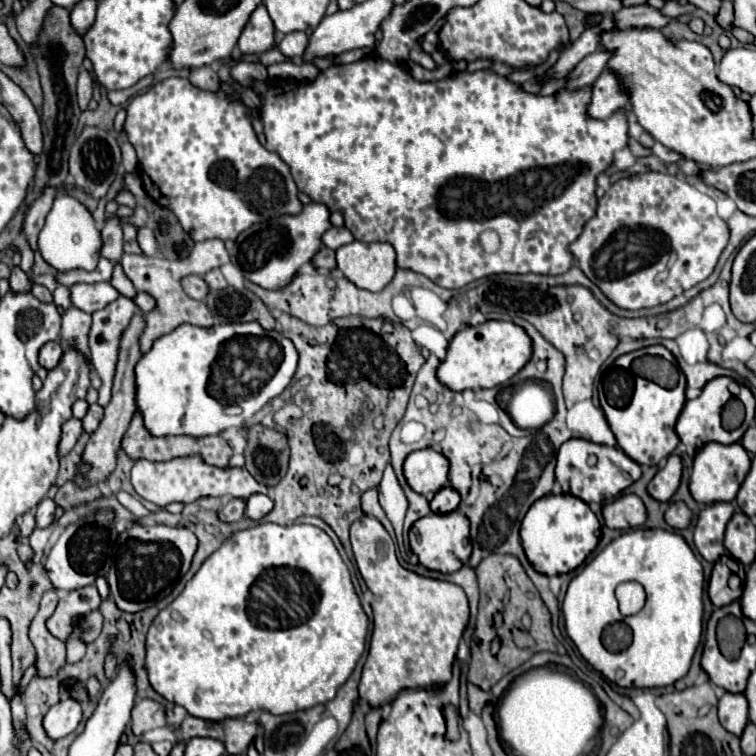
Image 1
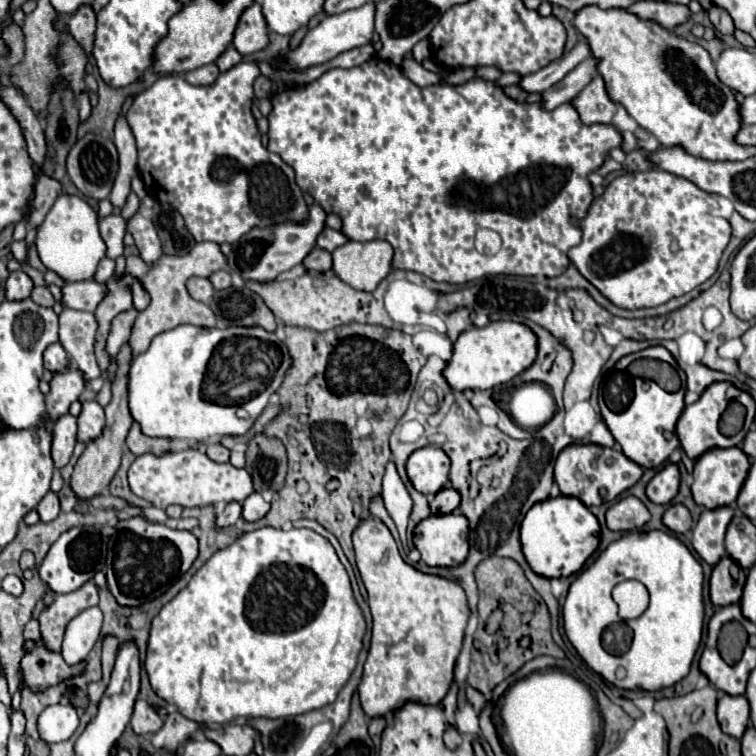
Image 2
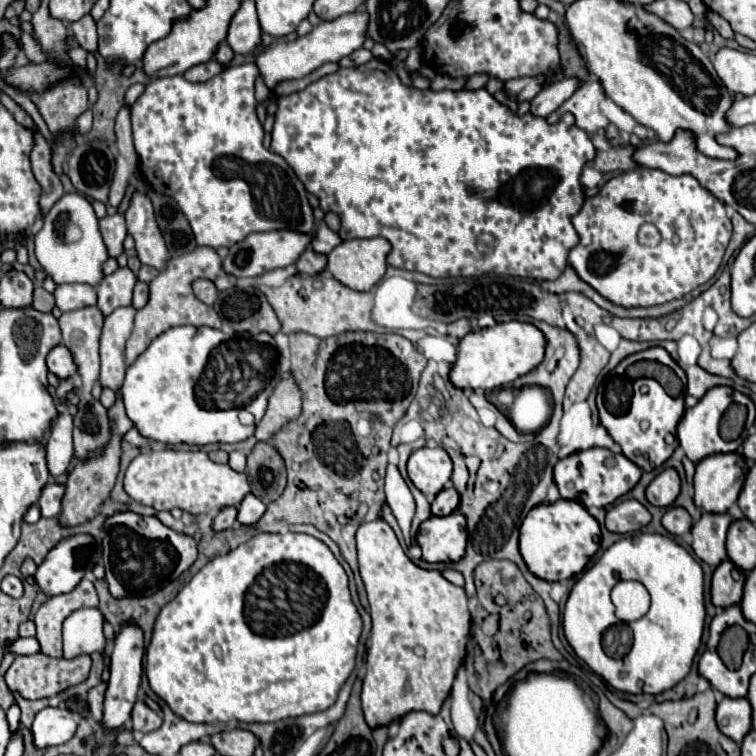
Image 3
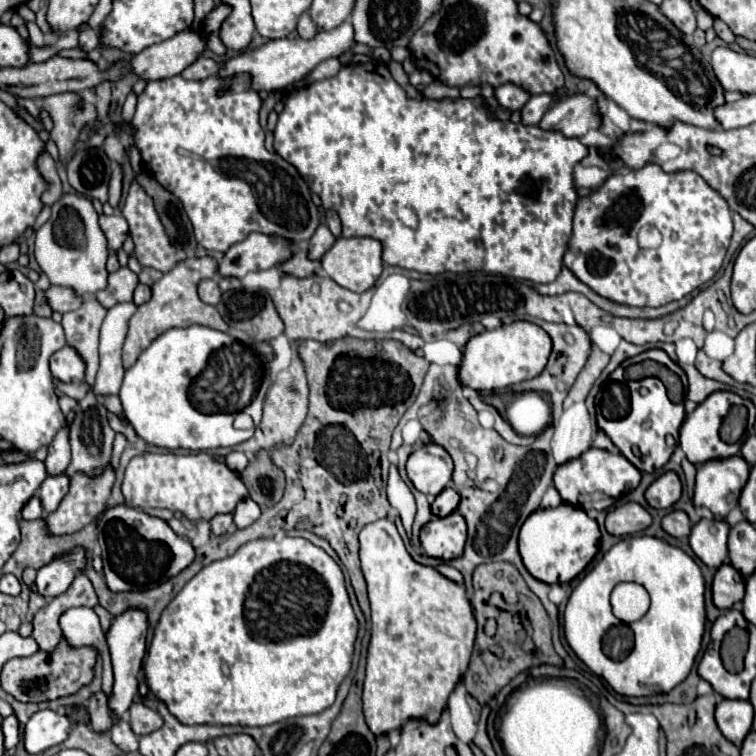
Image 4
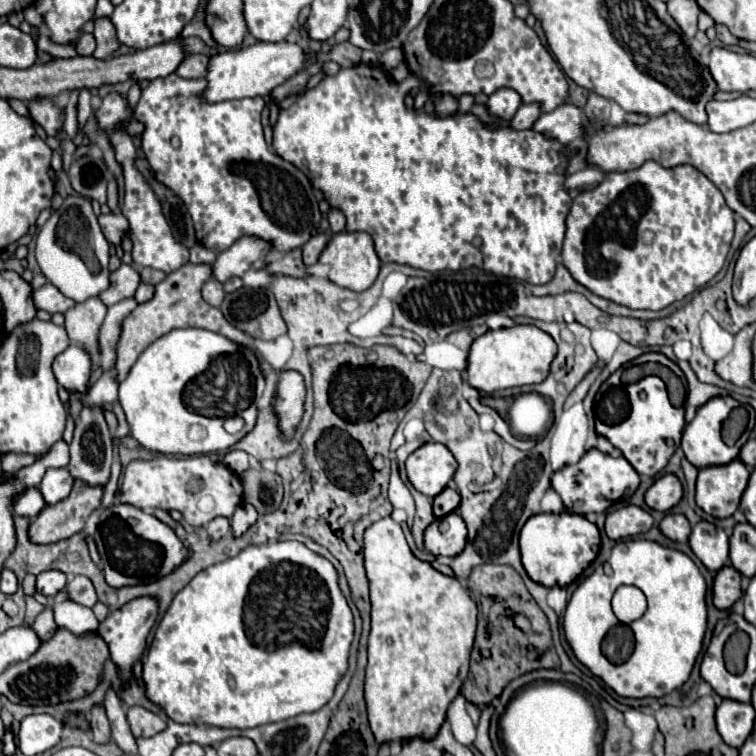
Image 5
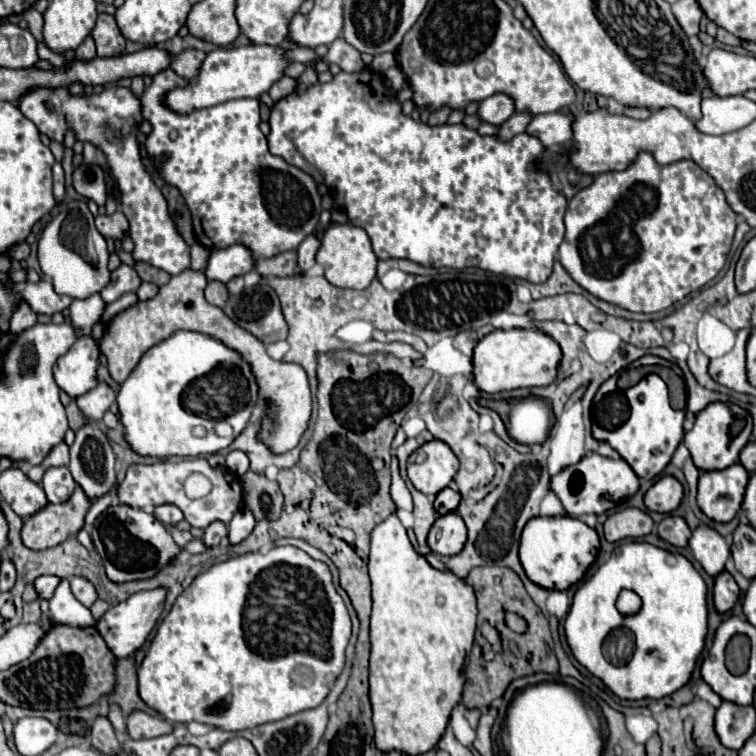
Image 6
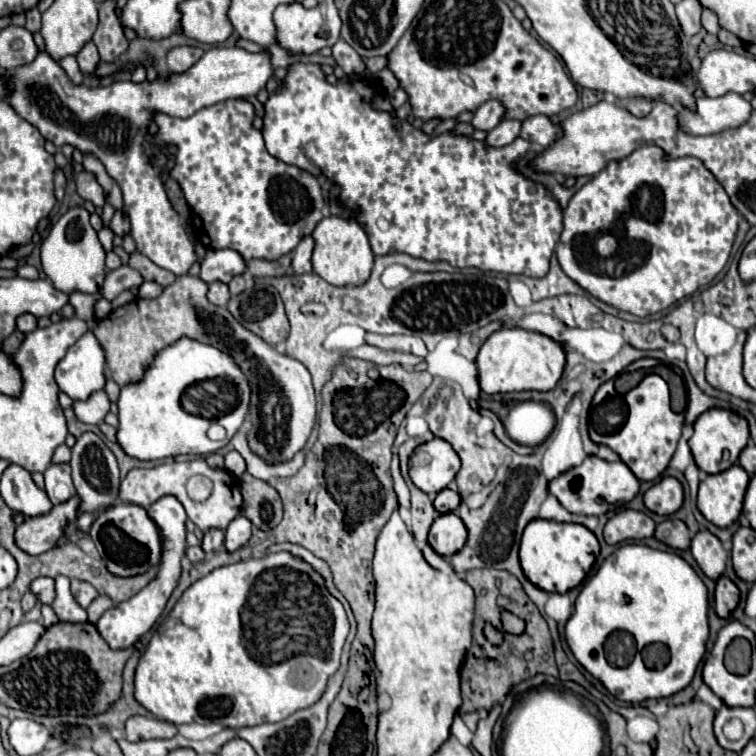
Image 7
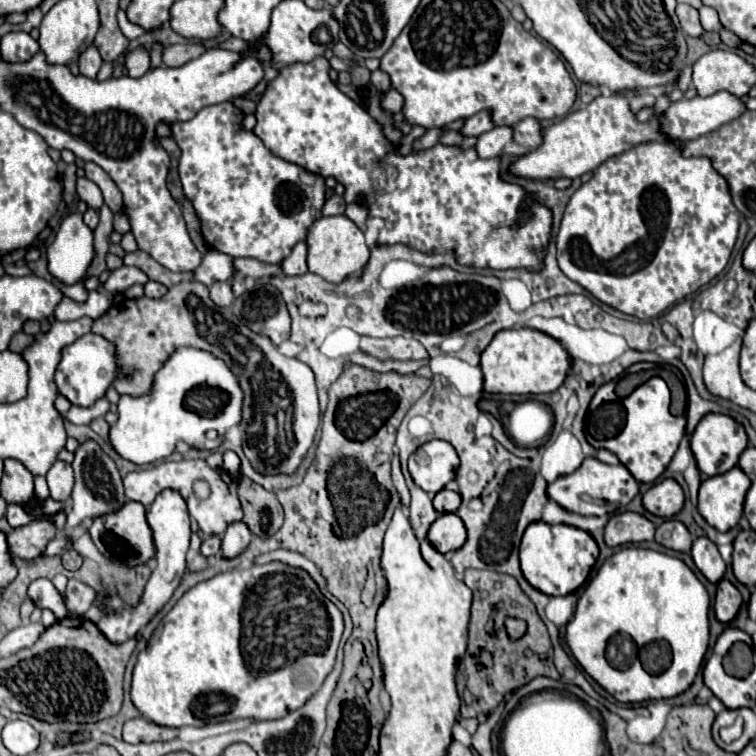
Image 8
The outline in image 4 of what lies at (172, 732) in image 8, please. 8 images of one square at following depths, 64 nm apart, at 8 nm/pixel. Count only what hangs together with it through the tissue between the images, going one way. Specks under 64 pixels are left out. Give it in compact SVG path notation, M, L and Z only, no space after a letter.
M134 702L130 706L128 714L130 714L130 726L132 726L132 730L134 730L136 736L152 734L152 732L156 732L164 724L164 720L162 720L162 716L158 712L146 708L140 702Z

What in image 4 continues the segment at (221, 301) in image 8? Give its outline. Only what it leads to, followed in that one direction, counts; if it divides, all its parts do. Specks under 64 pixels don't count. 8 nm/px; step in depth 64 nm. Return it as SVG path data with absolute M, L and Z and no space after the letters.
M202 280L198 284L198 294L206 304L212 304L212 306L216 306L220 302L220 298L222 298L216 280Z

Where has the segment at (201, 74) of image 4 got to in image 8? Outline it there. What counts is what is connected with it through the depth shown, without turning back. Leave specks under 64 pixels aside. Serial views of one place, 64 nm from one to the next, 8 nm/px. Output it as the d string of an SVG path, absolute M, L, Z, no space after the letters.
M200 42L172 44L172 46L164 48L162 62L164 62L166 66L180 66L180 64L186 64L188 60L198 58L198 56L204 54L204 52L206 52L206 48L204 48L204 44L200 44Z

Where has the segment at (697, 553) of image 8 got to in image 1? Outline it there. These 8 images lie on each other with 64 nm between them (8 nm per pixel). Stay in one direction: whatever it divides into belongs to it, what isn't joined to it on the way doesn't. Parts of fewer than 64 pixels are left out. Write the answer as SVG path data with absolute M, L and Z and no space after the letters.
M728 502L706 506L700 512L694 530L694 546L704 560L714 564L716 560L720 560L720 556L726 554L724 530L732 514L734 514L734 506Z

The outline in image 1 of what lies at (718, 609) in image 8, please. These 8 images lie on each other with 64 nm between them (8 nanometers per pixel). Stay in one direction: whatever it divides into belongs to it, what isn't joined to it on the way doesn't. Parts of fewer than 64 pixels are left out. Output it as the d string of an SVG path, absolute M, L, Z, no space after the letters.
M720 558L716 564L714 564L714 570L712 570L712 576L710 576L710 584L708 584L708 594L710 594L710 600L714 606L726 606L734 600L738 600L742 596L742 588L736 588L732 590L728 586L728 580L732 576L732 570L728 568L728 558Z

